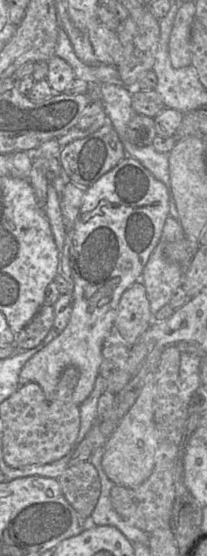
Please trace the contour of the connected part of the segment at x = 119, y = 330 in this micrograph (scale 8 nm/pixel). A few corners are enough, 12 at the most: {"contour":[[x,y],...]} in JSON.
{"contour":[[146,288],[122,294],[113,330],[128,345],[153,323]]}

